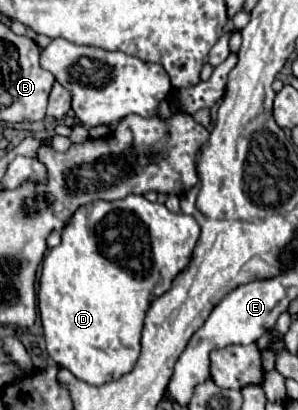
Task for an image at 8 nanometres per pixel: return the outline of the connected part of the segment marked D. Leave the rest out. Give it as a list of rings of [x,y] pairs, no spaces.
[[[142,195],[82,205],[62,229],[62,243],[50,249],[42,261],[38,309],[48,355],[90,385],[104,385],[132,371],[140,355],[144,311],[156,295],[168,291],[172,279],[188,265],[198,237],[200,227],[192,215],[170,213],[166,205],[150,203]]]

